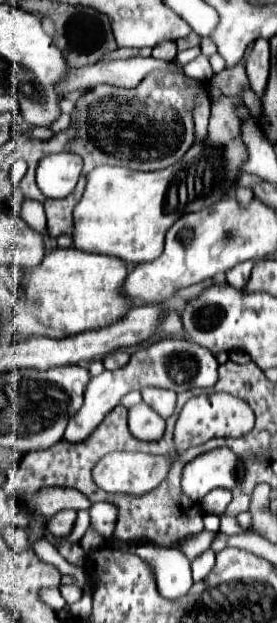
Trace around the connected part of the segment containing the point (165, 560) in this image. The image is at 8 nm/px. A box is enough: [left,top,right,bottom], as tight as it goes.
[129,543,193,601]

